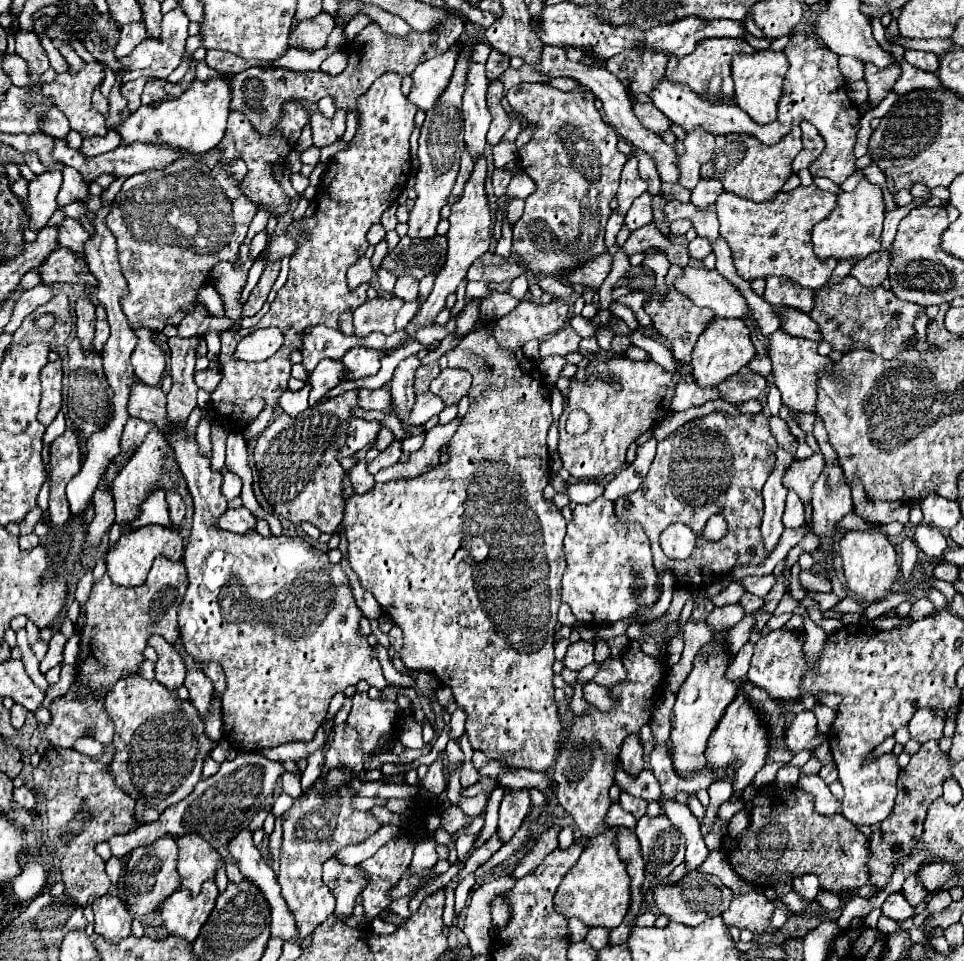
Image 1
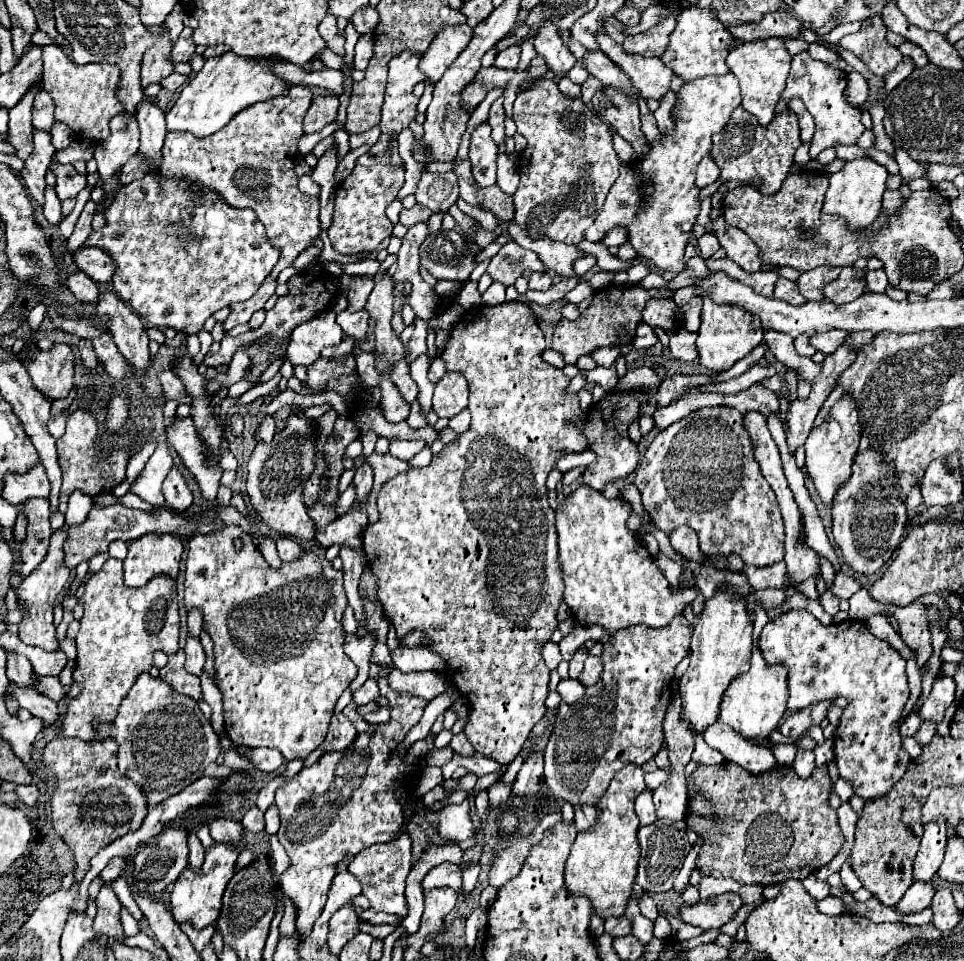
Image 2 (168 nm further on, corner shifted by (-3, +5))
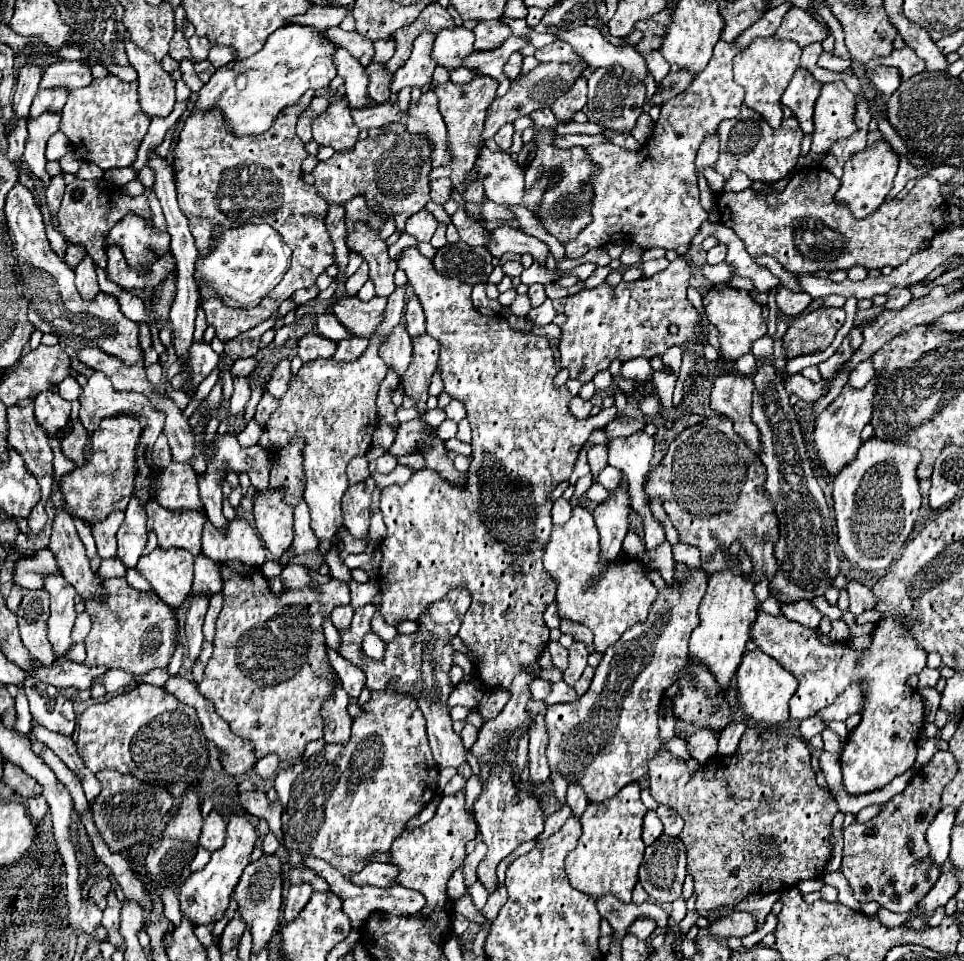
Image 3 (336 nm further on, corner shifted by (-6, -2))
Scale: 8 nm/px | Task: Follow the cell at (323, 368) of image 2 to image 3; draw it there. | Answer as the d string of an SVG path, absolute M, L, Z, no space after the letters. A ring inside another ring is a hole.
M404 286L388 296L384 320L378 332L370 338L368 350L356 362L338 362L334 358L318 358L304 364L298 374L292 374L286 394L280 398L278 408L270 414L266 424L270 436L270 452L284 448L294 436L304 442L304 474L306 490L304 500L310 506L312 530L318 542L332 540L342 526L340 500L348 488L346 466L354 456L364 456L372 442L372 432L378 426L376 414L376 392L386 376L388 364L378 356L380 338L402 318L404 308Z

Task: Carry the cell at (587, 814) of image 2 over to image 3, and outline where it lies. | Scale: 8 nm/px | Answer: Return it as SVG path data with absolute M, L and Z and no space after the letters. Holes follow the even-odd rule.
M568 784L568 790L566 790L566 802L568 802L568 806L572 808L572 812L574 812L576 818L580 818L582 812L586 810L586 806L588 806L588 800L586 800L584 790L582 790L580 786L574 786L574 784Z

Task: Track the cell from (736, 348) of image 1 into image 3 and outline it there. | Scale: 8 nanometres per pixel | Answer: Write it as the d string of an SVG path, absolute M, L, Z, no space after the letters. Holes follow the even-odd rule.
M720 288L720 290L708 290L702 296L706 318L712 326L720 332L720 350L722 350L722 364L730 368L742 354L748 354L752 348L752 342L766 336L766 320L762 320L762 308L754 302L752 294L738 288Z

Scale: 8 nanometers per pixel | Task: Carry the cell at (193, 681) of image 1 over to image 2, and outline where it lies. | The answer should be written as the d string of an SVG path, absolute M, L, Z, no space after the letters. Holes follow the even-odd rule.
M191 635L187 637L187 645L185 645L185 653L187 653L187 661L185 667L189 673L201 677L203 673L203 665L205 665L205 651L201 647L201 643L197 639L193 639Z

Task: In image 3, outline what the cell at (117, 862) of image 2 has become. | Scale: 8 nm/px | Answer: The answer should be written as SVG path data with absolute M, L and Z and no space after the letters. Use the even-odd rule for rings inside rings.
M104 878L98 880L98 882L90 888L90 898L94 898L94 902L98 904L100 910L106 908L106 894L110 892L110 888L112 888L110 880L104 880Z

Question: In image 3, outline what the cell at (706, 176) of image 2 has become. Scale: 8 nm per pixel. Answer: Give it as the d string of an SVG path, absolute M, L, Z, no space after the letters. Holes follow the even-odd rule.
M718 134L706 136L706 140L702 140L702 148L698 148L696 156L696 168L702 172L704 166L714 166L716 160L718 160Z

